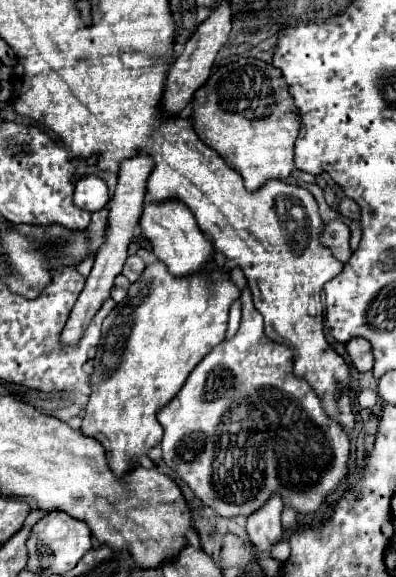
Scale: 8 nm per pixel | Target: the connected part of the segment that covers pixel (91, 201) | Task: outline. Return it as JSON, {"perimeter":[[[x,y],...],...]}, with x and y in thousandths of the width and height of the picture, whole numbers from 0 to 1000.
{"perimeter":[[[225,303],[194,314],[189,321],[189,355],[215,366],[250,366],[275,348],[275,328],[265,314],[245,303]]]}

